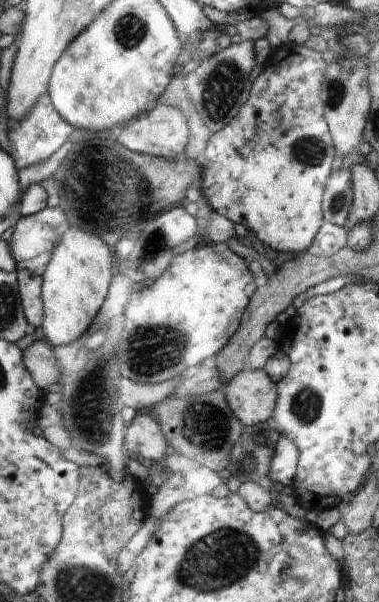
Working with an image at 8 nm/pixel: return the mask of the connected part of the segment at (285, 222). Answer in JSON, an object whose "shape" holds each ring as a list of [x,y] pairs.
{"shape":[[[305,44],[293,47],[295,49],[282,58],[278,58],[278,49],[273,50],[272,57],[269,57],[259,76],[252,82],[247,103],[243,104],[239,115],[211,135],[204,153],[205,167],[200,190],[213,210],[234,224],[245,225],[250,235],[253,234],[259,241],[277,251],[301,253],[309,249],[323,225],[321,197],[330,179],[335,151],[319,99],[319,81],[325,77],[327,63],[323,61],[321,53],[307,49]]]}

